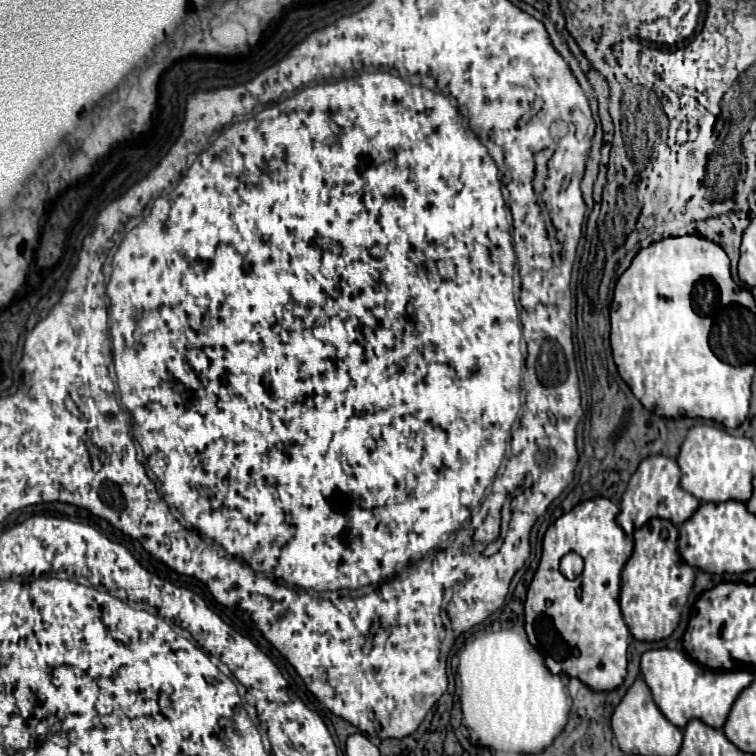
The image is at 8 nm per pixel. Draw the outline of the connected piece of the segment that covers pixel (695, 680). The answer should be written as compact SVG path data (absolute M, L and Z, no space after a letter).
M658 648L642 654L642 676L652 690L654 702L660 712L678 728L684 728L688 720L698 718L712 728L722 728L736 696L750 686L754 674L748 670L716 672L698 662L692 662L684 652Z

